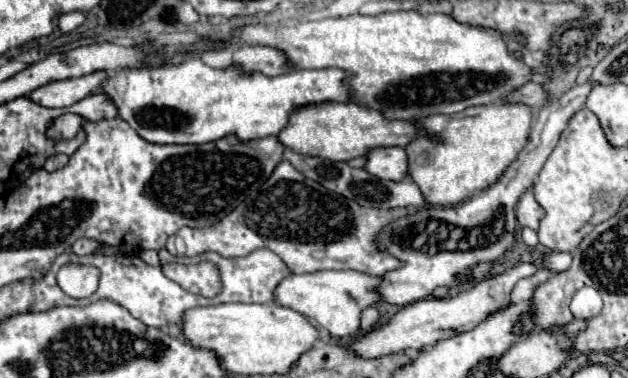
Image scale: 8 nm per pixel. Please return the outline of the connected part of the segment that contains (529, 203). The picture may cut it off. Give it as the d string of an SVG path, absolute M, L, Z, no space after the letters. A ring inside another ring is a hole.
M530 187L530 189L526 189L526 193L520 197L520 201L516 205L516 219L522 227L530 227L536 231L542 217L544 217L544 209L534 199L532 187Z

